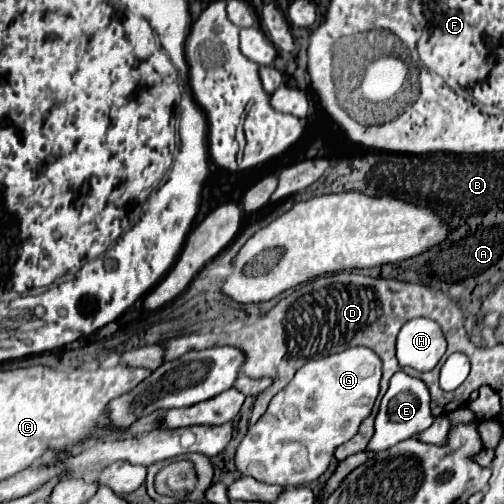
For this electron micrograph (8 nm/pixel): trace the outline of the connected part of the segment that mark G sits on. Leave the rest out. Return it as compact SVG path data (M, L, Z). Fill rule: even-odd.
M364 346L304 364L292 382L272 398L264 416L246 432L236 450L238 472L284 488L318 480L334 464L336 448L356 436L362 420L372 412L380 392L380 376L380 358Z

